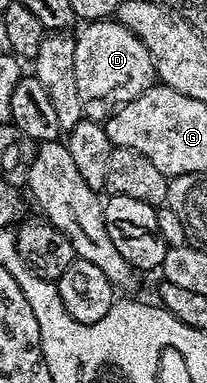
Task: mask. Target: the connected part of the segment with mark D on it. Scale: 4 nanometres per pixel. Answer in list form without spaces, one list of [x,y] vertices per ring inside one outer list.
[[[117,19],[89,21],[75,37],[73,75],[77,75],[77,96],[81,98],[84,118],[100,123],[119,106],[137,99],[156,84],[155,64],[141,39]]]

